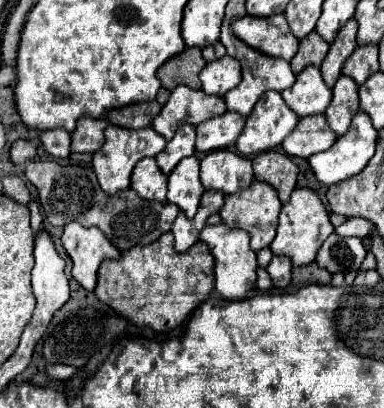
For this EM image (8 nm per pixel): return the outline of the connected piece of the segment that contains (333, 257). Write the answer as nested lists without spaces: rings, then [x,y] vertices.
[[[329,235],[317,253],[317,265],[331,273],[359,271],[367,251],[359,237]]]

